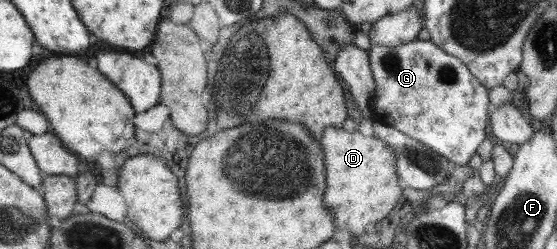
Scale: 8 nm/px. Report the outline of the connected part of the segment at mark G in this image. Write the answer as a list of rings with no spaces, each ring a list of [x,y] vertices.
[[[414,39],[407,43],[402,43],[400,46],[374,46],[370,45],[370,49],[367,52],[370,61],[370,68],[372,73],[372,80],[374,81],[374,92],[372,100],[370,101],[370,110],[371,110],[371,121],[373,123],[380,123],[384,125],[391,125],[392,128],[403,132],[406,136],[417,140],[439,154],[443,156],[448,162],[451,162],[454,165],[466,165],[468,158],[474,156],[474,150],[480,146],[480,143],[484,140],[486,132],[486,124],[488,124],[488,89],[484,88],[484,85],[479,83],[479,80],[476,80],[476,77],[471,75],[471,72],[468,72],[467,66],[463,62],[458,61],[454,56],[450,56],[448,53],[444,52],[438,45],[432,44],[430,40],[419,40]]]

